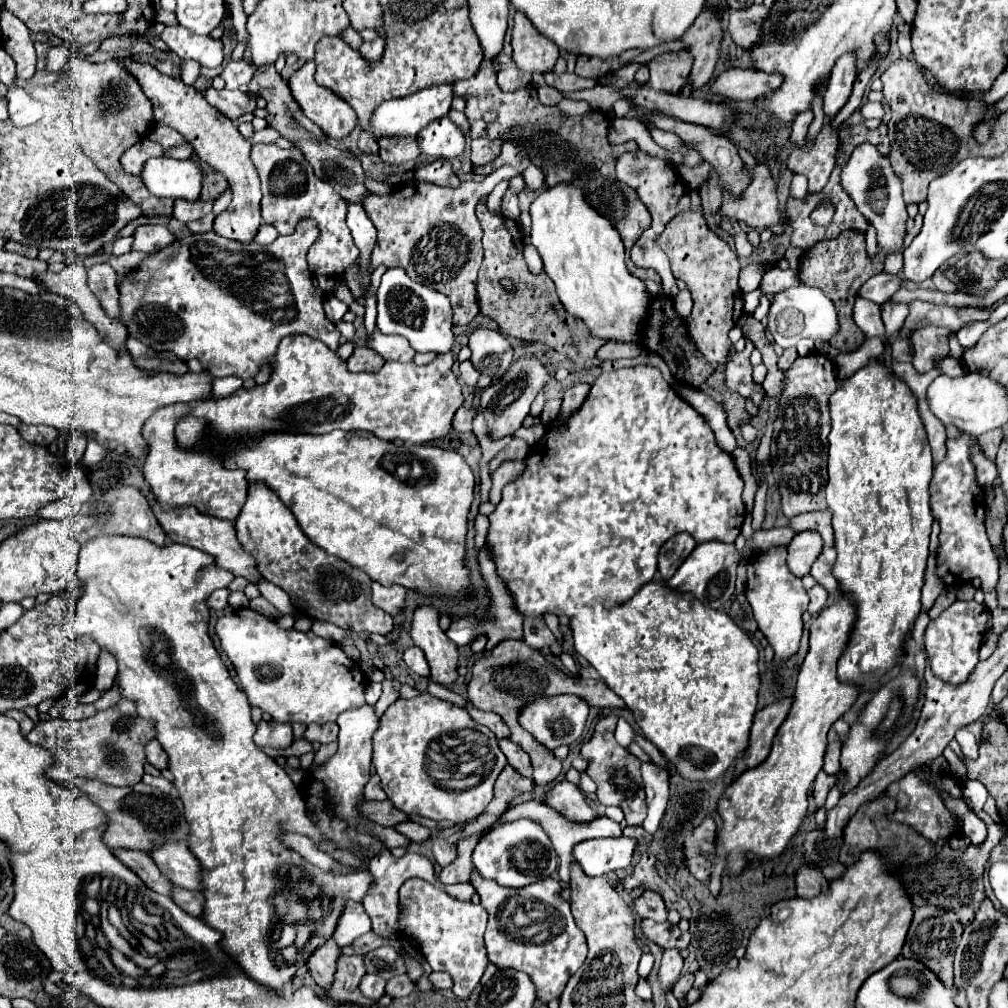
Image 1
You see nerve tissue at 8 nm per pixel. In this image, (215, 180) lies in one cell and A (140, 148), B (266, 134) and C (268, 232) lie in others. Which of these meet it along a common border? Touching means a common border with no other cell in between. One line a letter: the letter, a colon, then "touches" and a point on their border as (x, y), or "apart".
A: apart
B: apart
C: apart

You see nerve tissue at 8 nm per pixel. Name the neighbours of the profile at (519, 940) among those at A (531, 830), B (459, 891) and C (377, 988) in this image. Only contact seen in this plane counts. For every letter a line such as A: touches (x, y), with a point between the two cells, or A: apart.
A: touches (508, 886)
B: touches (472, 885)
C: apart

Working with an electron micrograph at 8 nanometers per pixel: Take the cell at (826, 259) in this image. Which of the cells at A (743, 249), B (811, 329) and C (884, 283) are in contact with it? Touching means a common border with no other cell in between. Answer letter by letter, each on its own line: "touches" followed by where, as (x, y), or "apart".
A: apart
B: touches (831, 300)
C: touches (867, 280)

